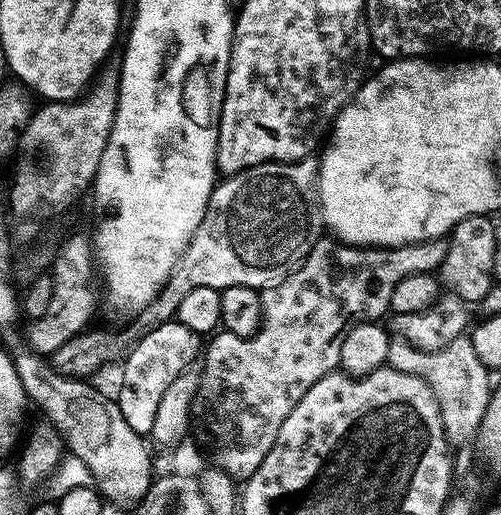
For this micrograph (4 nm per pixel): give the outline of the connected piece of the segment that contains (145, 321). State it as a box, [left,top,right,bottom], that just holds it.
[50,157,325,380]

